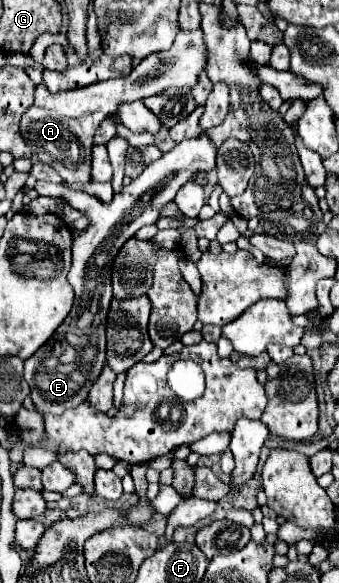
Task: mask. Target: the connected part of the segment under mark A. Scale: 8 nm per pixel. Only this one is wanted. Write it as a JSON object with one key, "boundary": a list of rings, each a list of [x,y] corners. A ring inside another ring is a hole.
{"boundary":[[[201,29],[179,31],[169,51],[161,51],[161,53],[153,53],[145,57],[139,65],[133,67],[131,75],[127,75],[125,79],[109,79],[105,83],[93,83],[93,87],[83,87],[81,91],[61,91],[57,95],[49,93],[45,85],[37,85],[35,103],[21,117],[21,125],[19,125],[21,135],[33,147],[39,161],[51,165],[63,177],[65,183],[91,183],[91,147],[93,147],[93,137],[95,137],[99,123],[107,115],[117,113],[117,107],[121,103],[133,103],[149,95],[157,95],[169,87],[185,87],[185,85],[193,87],[193,83],[197,83],[197,75],[205,69],[205,59],[207,59],[207,53],[205,53],[205,43],[203,43],[203,31]]]}

